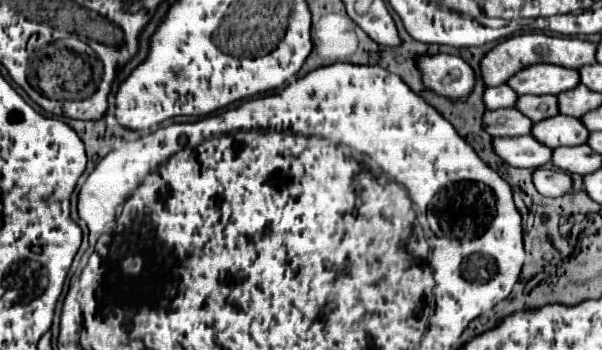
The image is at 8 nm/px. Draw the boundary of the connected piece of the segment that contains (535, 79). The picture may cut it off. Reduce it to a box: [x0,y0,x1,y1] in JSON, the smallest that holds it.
[507,64,579,96]

